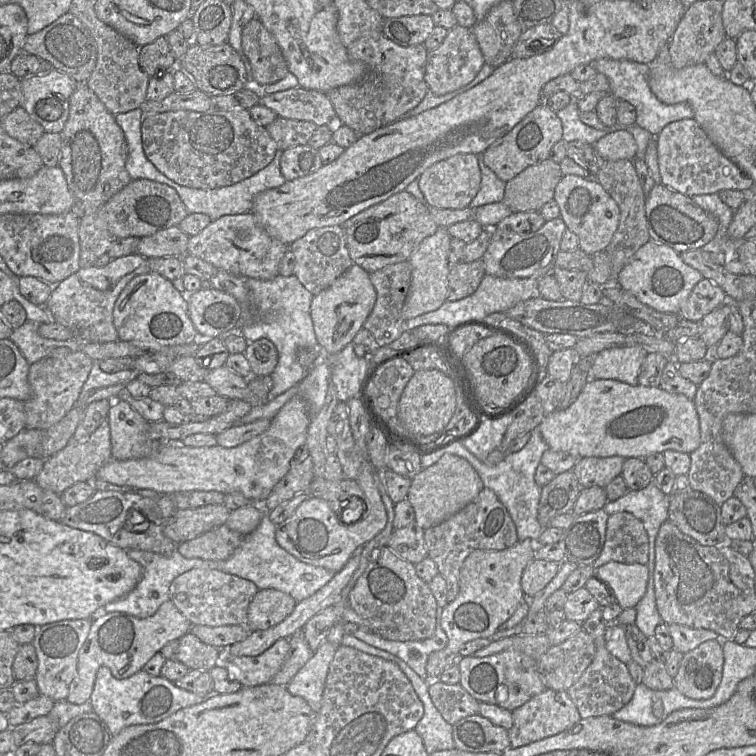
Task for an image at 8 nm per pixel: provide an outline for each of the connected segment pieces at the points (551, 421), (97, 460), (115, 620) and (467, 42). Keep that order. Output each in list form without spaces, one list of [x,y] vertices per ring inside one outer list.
[[[610,379],[588,381],[568,408],[545,414],[538,430],[548,449],[567,452],[579,458],[622,456],[625,459],[645,459],[666,450],[690,454],[700,445],[699,418],[693,400],[682,394],[668,393],[659,387],[631,386]]]
[[[105,420],[85,441],[75,441],[71,438],[62,450],[43,459],[43,468],[35,481],[41,488],[60,495],[76,483],[92,481],[97,471],[110,459],[112,459],[110,426]]]
[[[170,599],[165,601],[154,615],[147,618],[137,618],[116,611],[100,611],[92,618],[89,634],[79,651],[77,675],[72,681],[72,689],[66,701],[77,705],[87,703],[101,666],[108,667],[115,678],[127,678],[142,670],[163,646],[187,634],[192,626]]]
[[[456,25],[444,41],[433,50],[427,51],[425,81],[436,95],[444,95],[469,84],[481,70],[485,60],[471,29]]]

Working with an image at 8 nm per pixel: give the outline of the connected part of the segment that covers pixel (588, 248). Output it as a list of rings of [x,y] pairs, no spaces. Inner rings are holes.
[[[573,174],[563,175],[555,188],[553,200],[559,206],[560,218],[567,229],[578,236],[579,249],[592,256],[607,248],[617,230],[620,211],[598,181],[588,181]]]

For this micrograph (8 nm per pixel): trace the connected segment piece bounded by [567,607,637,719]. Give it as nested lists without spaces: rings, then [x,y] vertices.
[[[602,607],[595,609],[582,623],[582,629],[594,640],[596,653],[593,661],[581,677],[567,690],[582,719],[595,716],[612,716],[630,702],[637,687],[628,671],[628,666],[607,650],[606,627],[607,624],[602,617]]]

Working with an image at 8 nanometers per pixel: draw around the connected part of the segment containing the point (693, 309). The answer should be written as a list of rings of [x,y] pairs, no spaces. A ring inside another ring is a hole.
[[[703,278],[692,289],[687,299],[682,303],[679,319],[700,321],[704,316],[721,305],[729,305],[735,302],[716,284]]]

